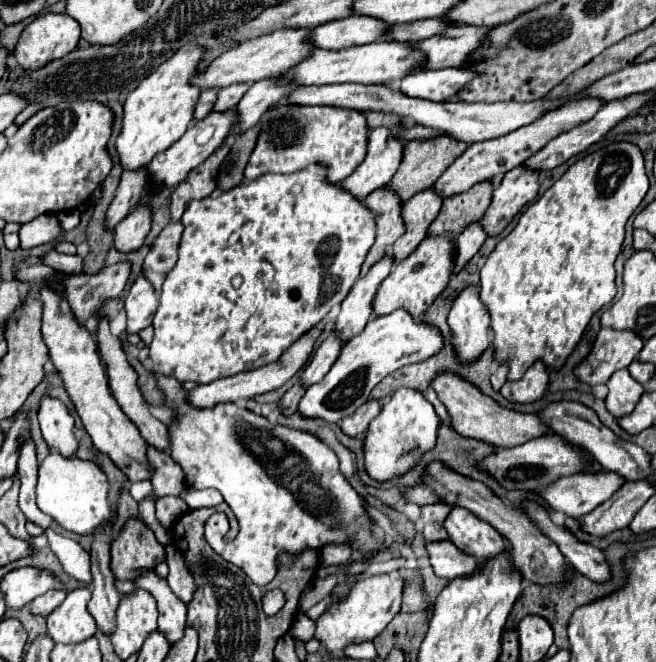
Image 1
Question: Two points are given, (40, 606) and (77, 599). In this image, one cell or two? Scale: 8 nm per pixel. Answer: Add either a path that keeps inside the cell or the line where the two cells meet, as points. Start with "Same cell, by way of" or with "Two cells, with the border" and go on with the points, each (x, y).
Two cells, with the border (46, 618), (49, 613), (53, 612), (53, 609), (56, 609), (63, 603), (68, 590)

